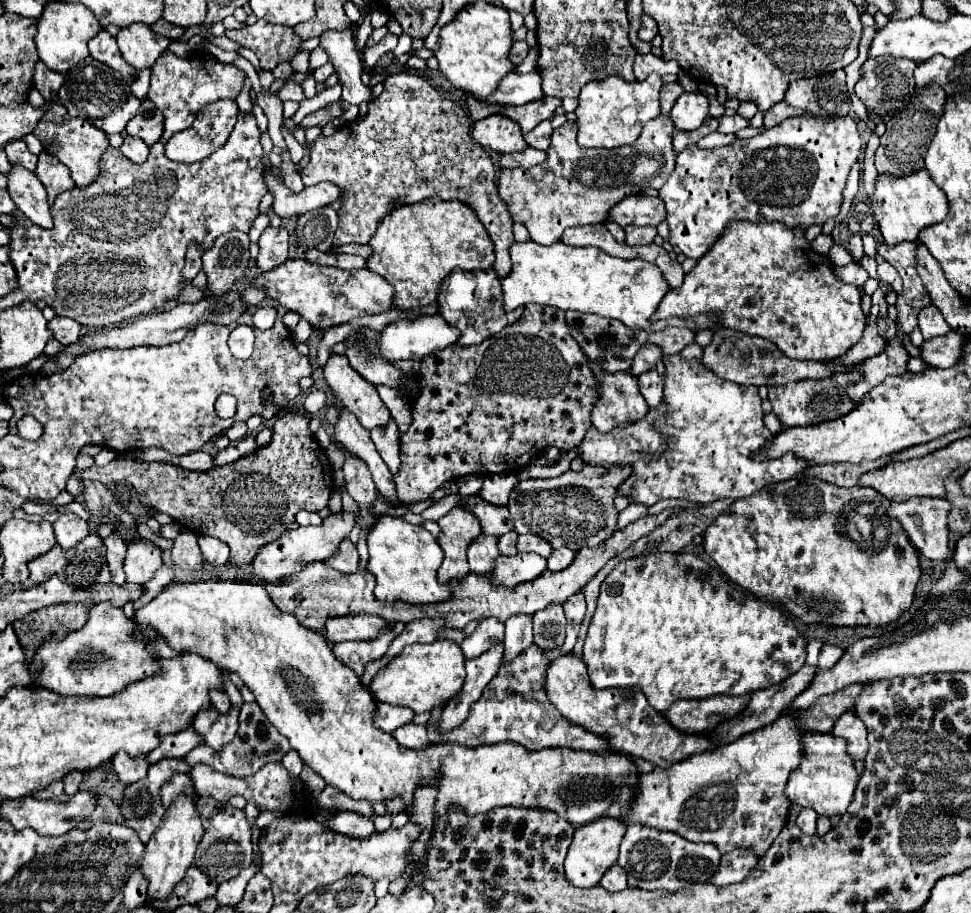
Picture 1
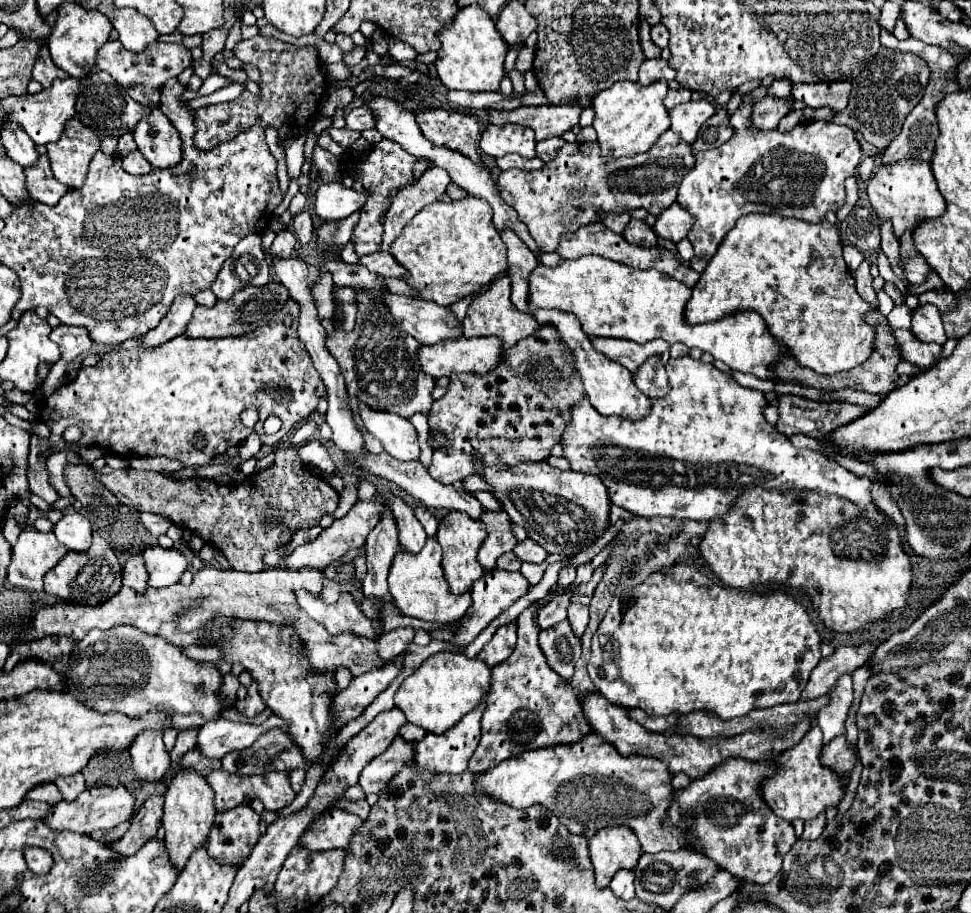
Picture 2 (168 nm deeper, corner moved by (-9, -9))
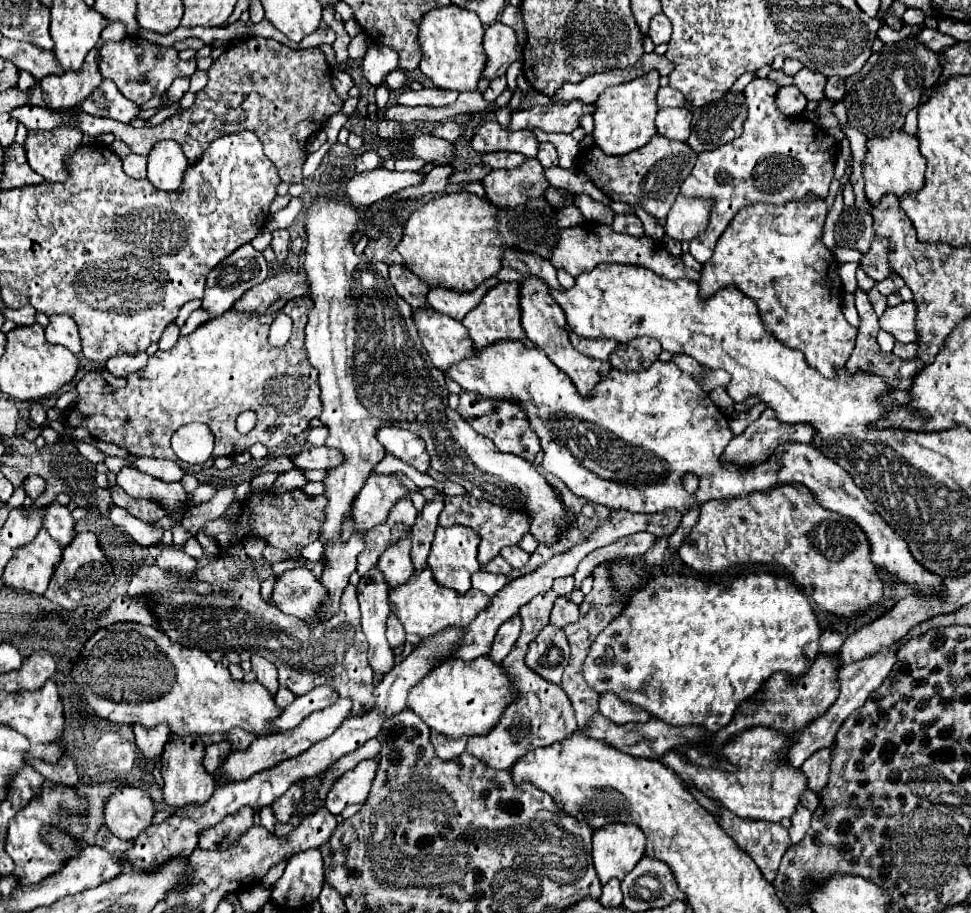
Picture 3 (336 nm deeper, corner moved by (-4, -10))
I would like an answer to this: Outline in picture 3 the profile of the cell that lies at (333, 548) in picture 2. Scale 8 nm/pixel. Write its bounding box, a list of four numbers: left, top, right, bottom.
[343,473,409,539]

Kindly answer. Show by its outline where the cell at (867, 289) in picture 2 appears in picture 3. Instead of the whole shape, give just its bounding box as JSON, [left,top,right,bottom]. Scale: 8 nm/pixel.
[847,289,925,389]

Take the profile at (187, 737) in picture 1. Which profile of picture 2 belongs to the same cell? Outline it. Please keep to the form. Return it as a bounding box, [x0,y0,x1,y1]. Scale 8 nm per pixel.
[196,716,288,760]

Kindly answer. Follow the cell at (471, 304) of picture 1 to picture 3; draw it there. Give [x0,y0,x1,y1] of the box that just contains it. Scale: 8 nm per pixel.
[463,283,533,349]

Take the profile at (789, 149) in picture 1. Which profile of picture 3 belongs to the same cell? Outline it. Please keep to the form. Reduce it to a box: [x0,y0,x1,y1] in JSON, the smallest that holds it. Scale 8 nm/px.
[681,77,837,263]

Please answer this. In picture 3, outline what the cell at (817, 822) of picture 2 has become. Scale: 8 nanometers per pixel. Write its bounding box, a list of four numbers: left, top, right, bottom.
[789,805,811,843]

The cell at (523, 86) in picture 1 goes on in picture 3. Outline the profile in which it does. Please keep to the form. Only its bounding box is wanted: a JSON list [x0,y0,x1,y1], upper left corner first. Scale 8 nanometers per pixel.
[397,89,459,107]

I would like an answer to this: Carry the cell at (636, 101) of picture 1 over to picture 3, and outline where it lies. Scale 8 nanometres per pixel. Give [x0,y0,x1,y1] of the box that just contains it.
[593,71,659,155]

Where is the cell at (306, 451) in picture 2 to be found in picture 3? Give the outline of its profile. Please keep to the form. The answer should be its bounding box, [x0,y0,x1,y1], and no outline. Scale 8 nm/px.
[250,472,279,493]

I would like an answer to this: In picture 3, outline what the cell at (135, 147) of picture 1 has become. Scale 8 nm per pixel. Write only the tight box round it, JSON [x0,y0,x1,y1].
[11,37,343,185]

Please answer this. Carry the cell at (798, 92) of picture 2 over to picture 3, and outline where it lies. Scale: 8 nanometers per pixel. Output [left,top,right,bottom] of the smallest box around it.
[795,67,825,101]

